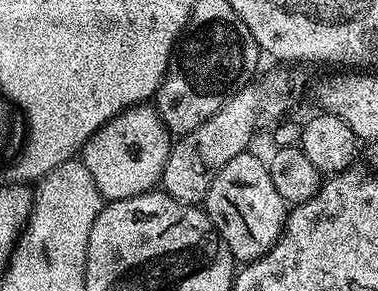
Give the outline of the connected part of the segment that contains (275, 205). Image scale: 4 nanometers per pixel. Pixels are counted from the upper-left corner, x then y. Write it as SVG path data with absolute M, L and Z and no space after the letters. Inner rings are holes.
M247 151L238 154L238 158L230 158L230 162L222 166L218 178L214 178L208 197L202 201L216 233L240 262L259 260L266 255L284 233L286 219L284 199L274 190L274 182L270 182L267 163L252 155Z

